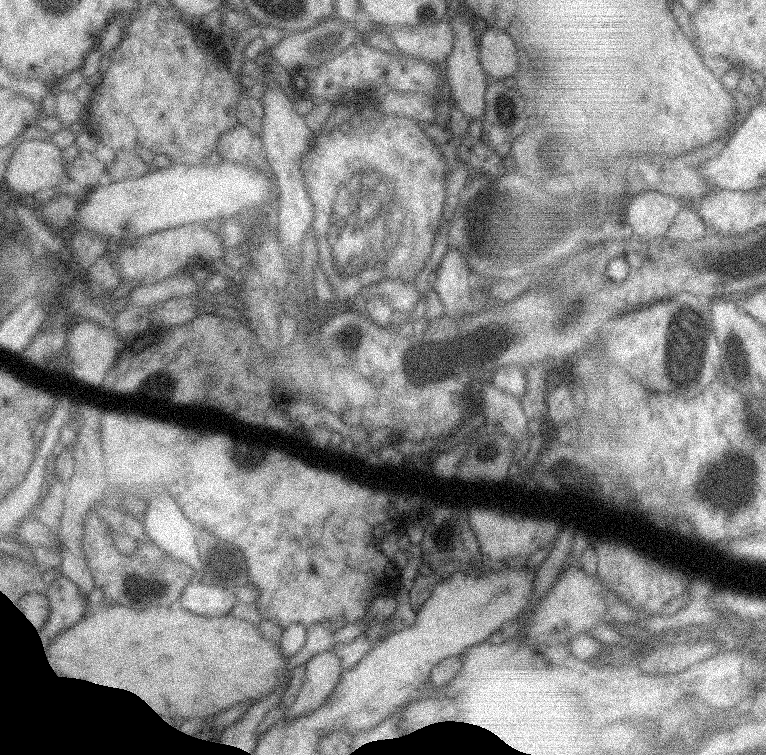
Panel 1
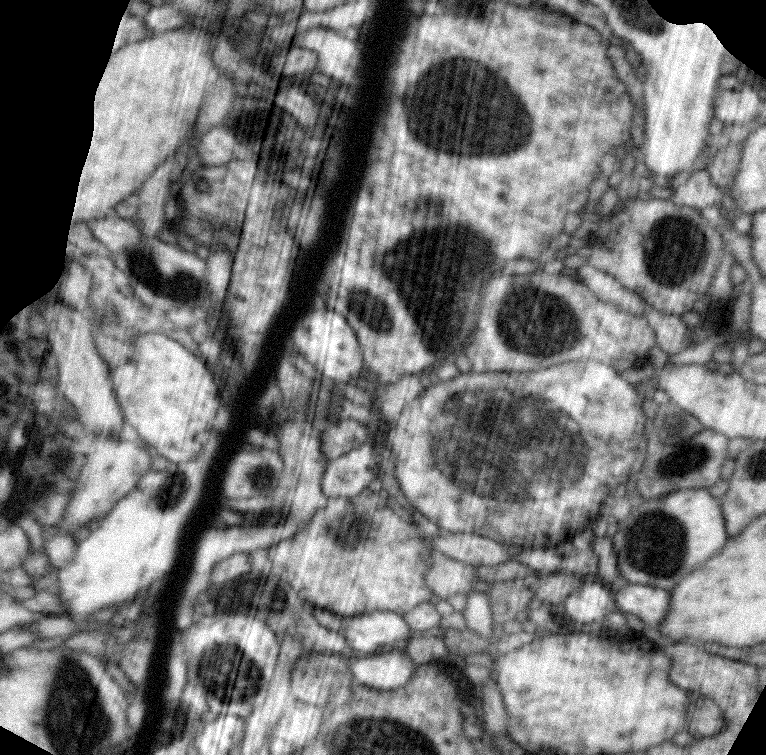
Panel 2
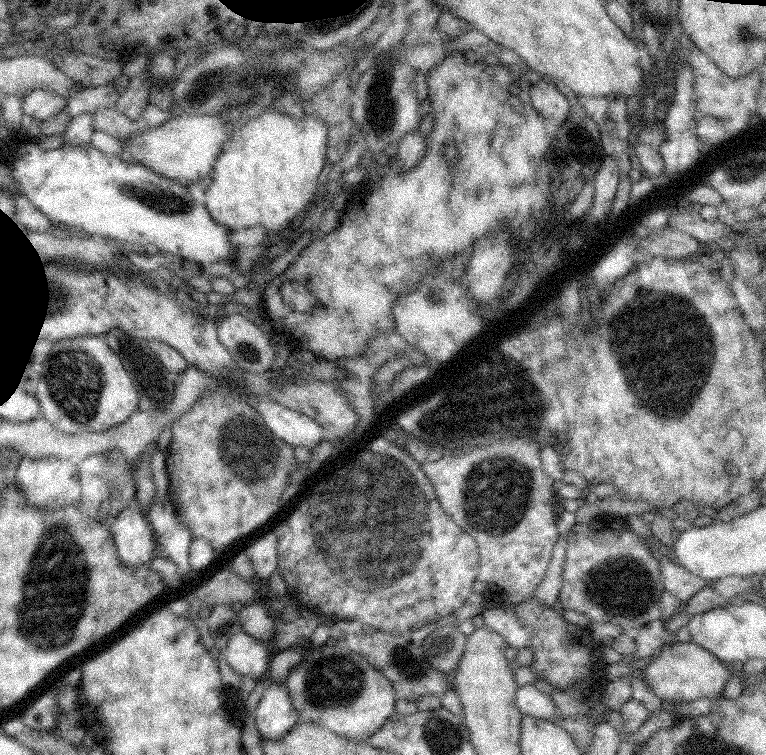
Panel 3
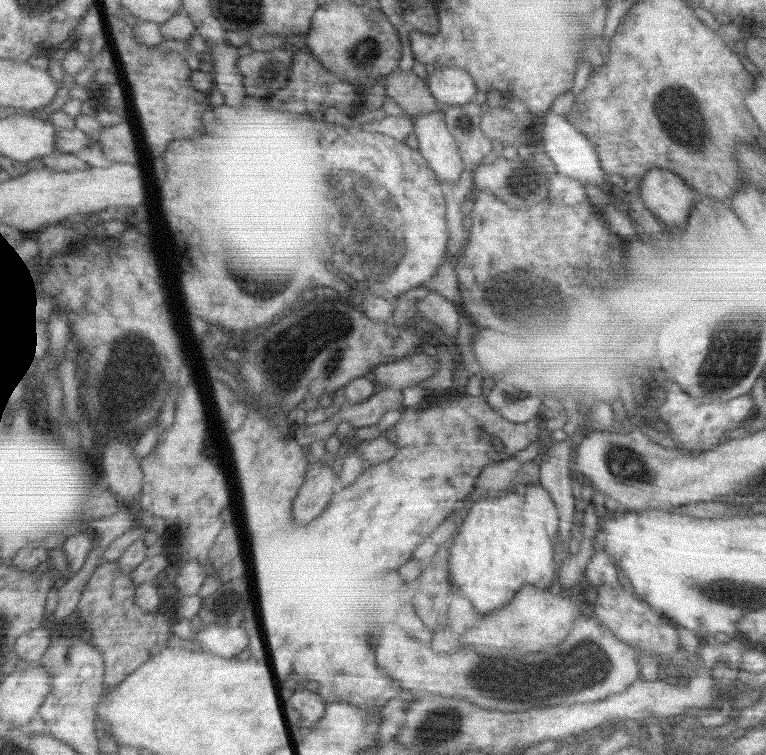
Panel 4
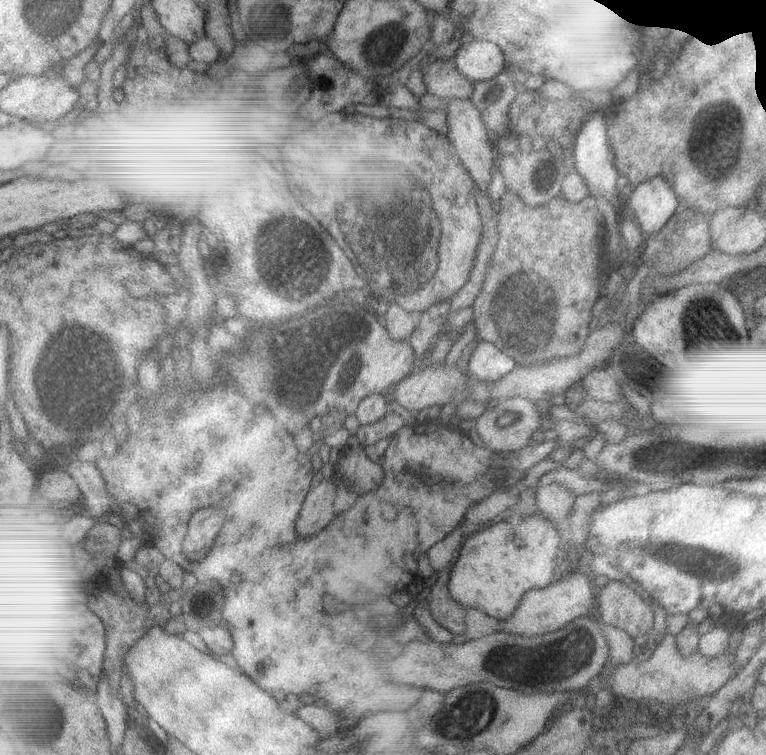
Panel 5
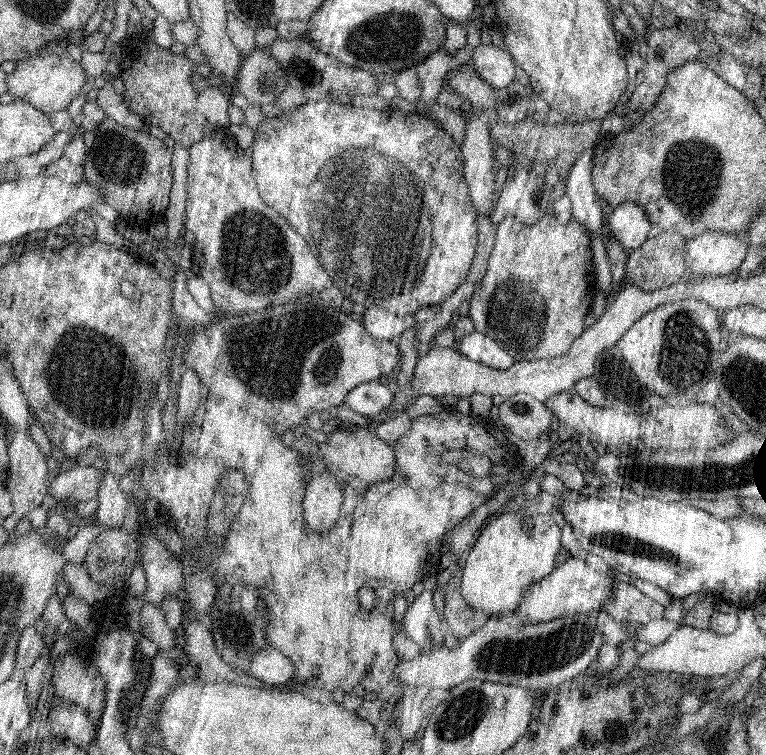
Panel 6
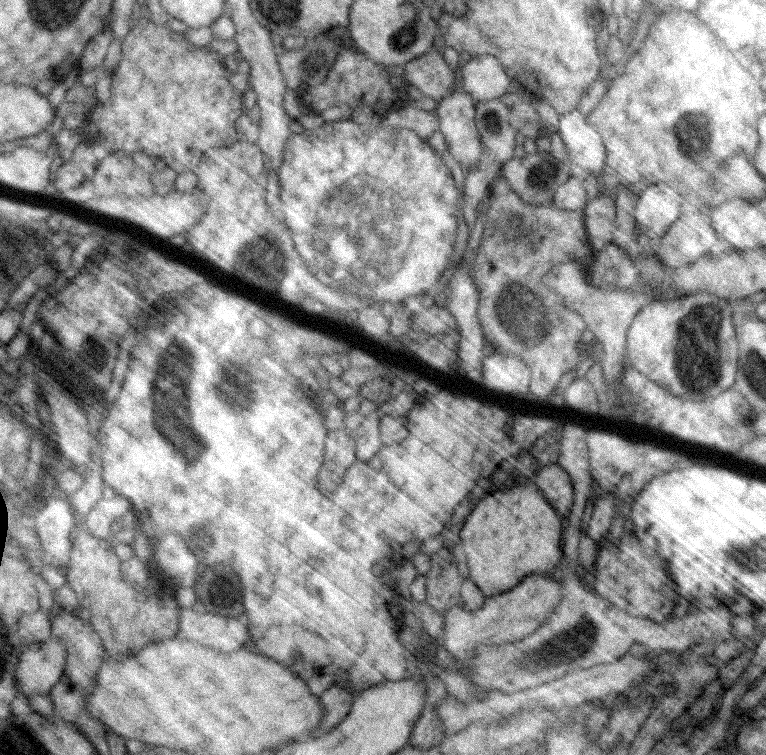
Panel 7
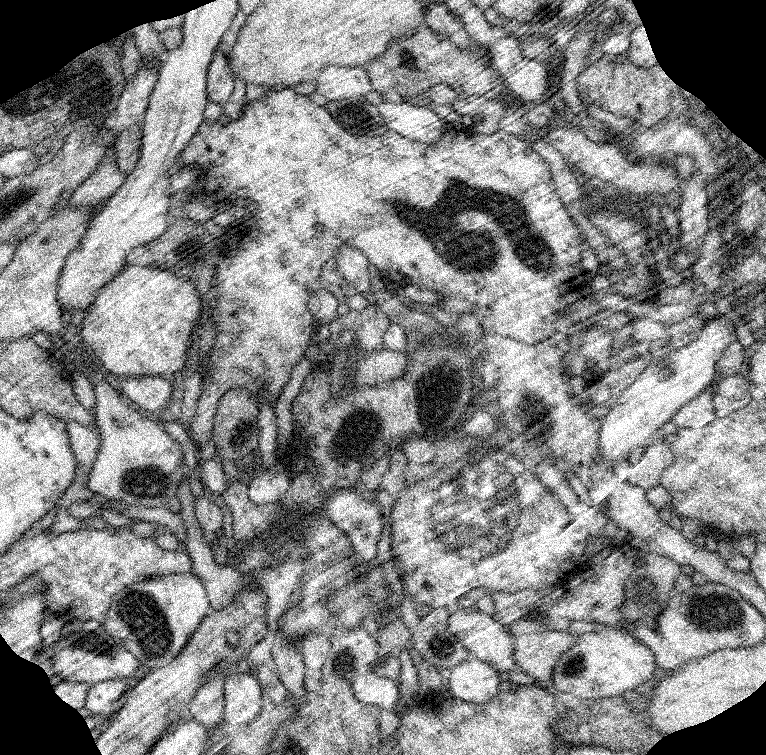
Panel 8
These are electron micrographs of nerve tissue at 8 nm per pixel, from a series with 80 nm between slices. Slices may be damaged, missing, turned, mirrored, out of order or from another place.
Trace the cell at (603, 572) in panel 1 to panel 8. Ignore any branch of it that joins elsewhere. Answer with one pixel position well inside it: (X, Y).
(10, 378)

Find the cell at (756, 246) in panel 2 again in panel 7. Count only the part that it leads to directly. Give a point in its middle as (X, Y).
(8, 112)

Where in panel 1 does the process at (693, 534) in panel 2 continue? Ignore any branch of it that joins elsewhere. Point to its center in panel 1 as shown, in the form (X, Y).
(400, 0)

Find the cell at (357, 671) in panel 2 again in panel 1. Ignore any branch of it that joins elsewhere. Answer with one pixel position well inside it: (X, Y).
(649, 215)

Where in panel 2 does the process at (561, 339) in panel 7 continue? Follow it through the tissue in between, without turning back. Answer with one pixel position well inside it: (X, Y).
(356, 556)

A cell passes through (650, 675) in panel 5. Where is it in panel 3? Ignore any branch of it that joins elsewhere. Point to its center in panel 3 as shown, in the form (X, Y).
(15, 77)

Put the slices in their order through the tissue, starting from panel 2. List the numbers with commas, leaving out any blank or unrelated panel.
2, 3, 6, 5, 4, 7, 8, 1

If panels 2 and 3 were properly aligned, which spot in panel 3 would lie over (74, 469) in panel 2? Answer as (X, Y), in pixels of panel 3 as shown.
(149, 116)

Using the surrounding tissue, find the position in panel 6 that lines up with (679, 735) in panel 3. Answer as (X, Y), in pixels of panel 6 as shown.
(61, 21)

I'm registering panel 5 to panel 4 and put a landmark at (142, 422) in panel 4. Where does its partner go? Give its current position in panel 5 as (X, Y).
(87, 418)

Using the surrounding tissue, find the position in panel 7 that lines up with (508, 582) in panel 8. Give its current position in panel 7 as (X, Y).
(412, 146)

